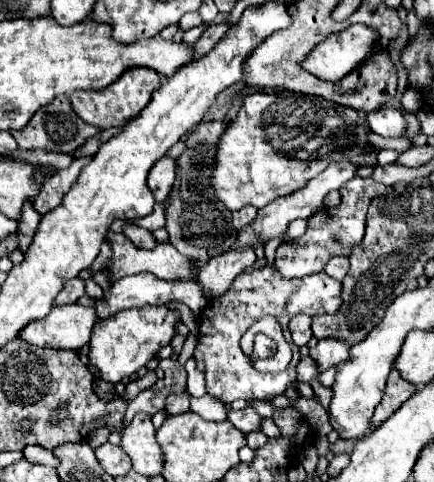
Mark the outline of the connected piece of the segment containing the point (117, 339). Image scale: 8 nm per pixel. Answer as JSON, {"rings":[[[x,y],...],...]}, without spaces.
{"rings":[[[166,305],[158,307],[134,307],[120,311],[112,319],[104,319],[94,325],[90,339],[90,365],[96,367],[102,381],[118,383],[124,377],[130,377],[140,367],[144,367],[170,339],[176,335],[176,325],[180,323],[180,313],[168,309]]]}

